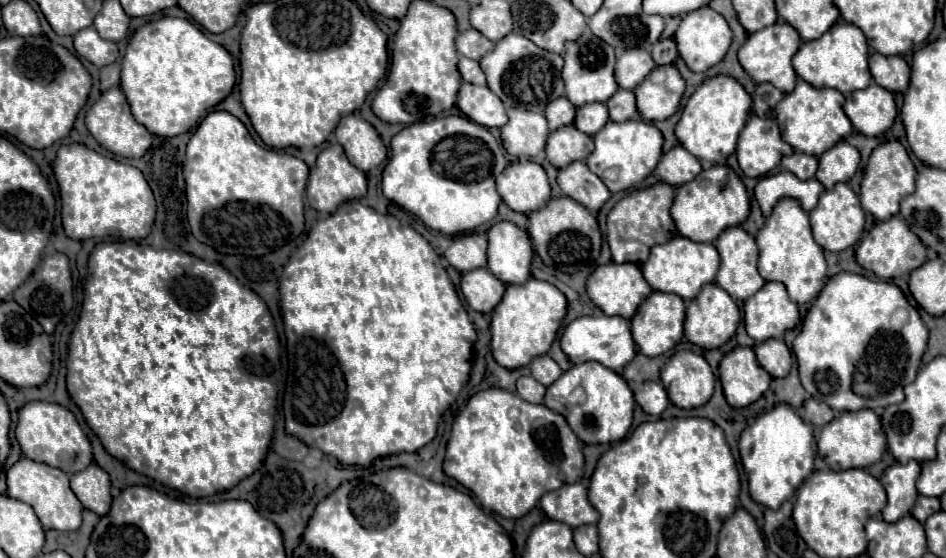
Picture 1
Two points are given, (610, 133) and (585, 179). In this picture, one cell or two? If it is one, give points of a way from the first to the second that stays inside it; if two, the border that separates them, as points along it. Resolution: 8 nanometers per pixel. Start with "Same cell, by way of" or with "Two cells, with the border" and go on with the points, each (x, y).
Two cells, with the border (586, 161), (589, 170), (591, 170), (593, 174), (596, 174), (603, 181), (603, 184), (605, 184), (605, 186), (609, 189), (609, 192), (613, 193)

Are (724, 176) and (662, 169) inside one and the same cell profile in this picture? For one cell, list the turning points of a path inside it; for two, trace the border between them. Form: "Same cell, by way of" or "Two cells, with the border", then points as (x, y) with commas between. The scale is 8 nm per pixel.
Two cells, with the border (676, 187), (689, 183), (691, 180), (693, 180), (693, 178), (696, 178), (705, 169), (705, 167)

